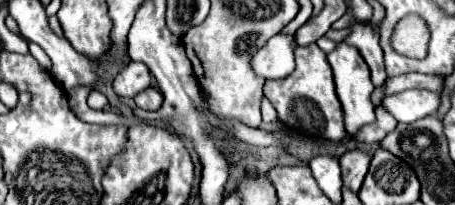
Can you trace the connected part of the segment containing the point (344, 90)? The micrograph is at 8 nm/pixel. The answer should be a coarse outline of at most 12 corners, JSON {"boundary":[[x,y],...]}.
{"boundary":[[343,42],[327,60],[337,76],[345,130],[375,120],[365,60]]}

